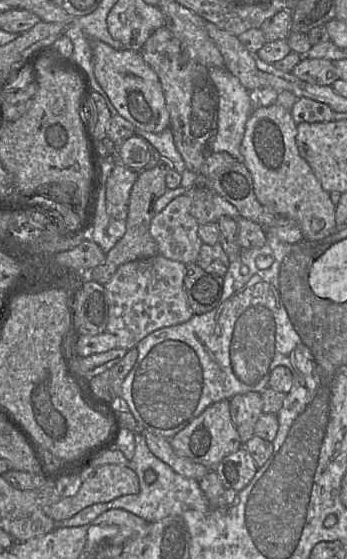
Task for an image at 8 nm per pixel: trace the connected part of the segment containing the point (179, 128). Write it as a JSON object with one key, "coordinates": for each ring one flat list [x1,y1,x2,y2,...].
{"coordinates":[[163,26,145,42,139,53,160,80,170,115,174,143,187,170,199,174,218,131,219,95,209,75,209,68,187,59,180,41]]}

